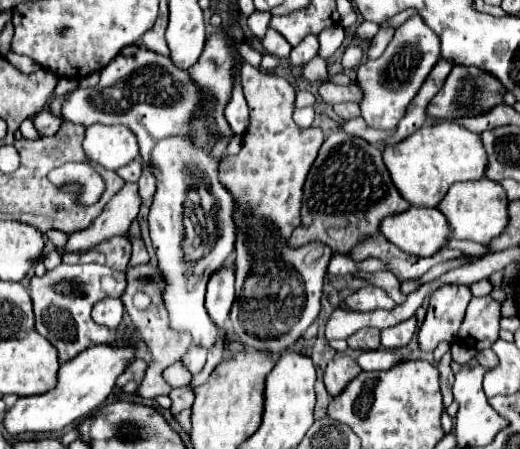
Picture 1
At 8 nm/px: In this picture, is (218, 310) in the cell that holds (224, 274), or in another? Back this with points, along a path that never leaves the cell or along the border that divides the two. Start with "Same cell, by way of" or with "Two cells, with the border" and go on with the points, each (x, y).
Same cell, by way of (222, 306)

